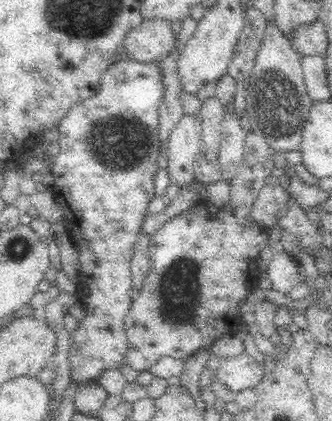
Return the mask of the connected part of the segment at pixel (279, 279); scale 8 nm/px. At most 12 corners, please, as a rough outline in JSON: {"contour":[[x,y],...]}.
{"contour":[[277,251],[267,274],[273,288],[287,293],[300,284],[295,256]]}

